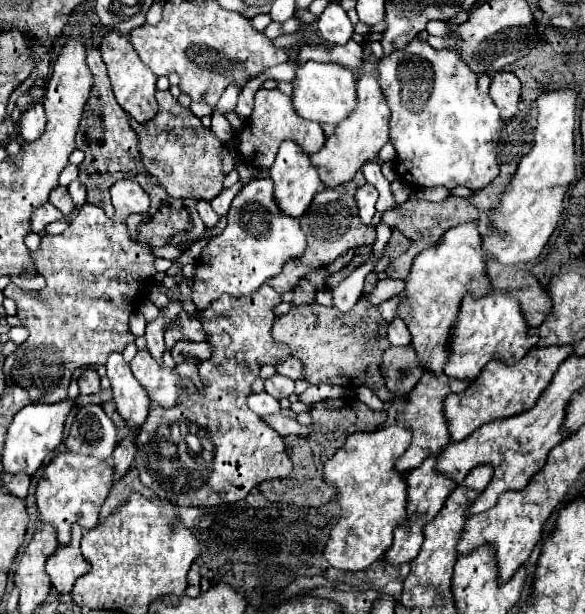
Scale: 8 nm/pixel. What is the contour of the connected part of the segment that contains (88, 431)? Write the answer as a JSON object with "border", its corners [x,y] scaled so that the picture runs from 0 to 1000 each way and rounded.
{"border":[[[142,661],[128,678],[111,726],[118,736],[183,749],[200,726],[200,700],[173,661]]]}

